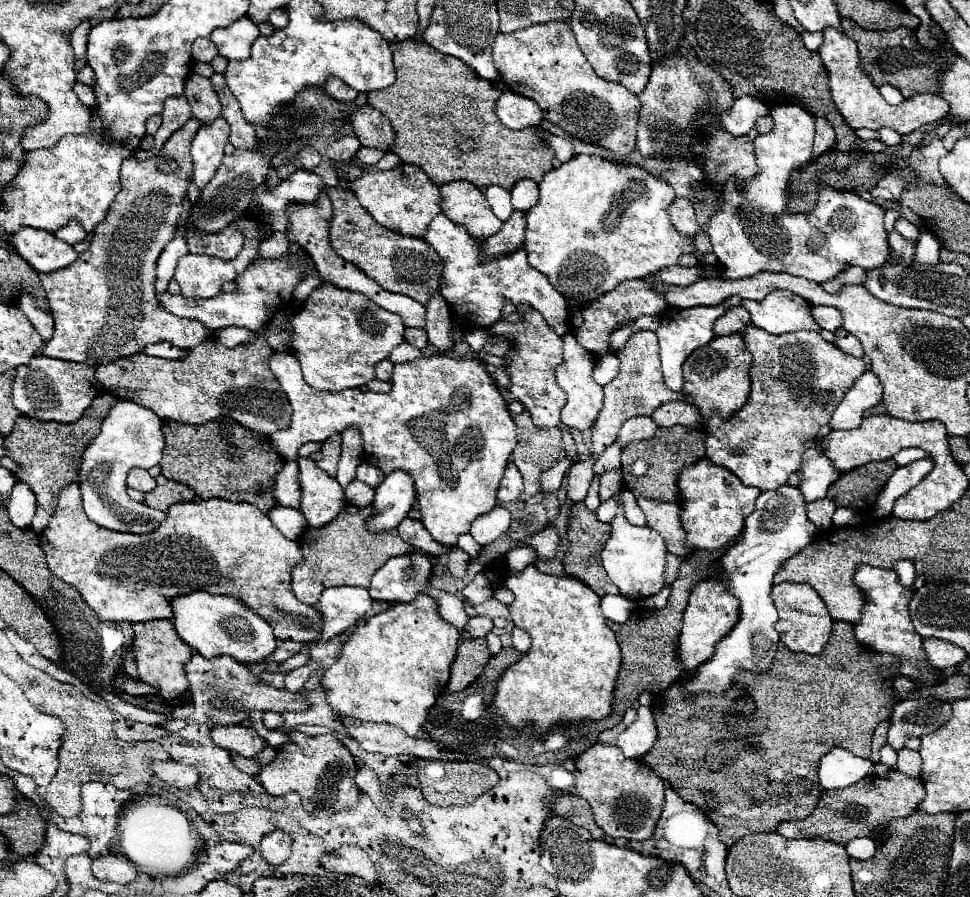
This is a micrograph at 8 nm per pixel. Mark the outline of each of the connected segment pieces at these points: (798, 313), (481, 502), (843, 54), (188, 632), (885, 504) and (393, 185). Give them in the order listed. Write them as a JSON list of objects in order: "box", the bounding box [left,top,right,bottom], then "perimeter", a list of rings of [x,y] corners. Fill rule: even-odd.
[{"box":[740,291,820,335],"perimeter":[[[774,291],[762,301],[742,299],[740,305],[750,313],[756,327],[774,335],[800,329],[820,331],[820,325],[810,315],[812,305],[790,291]]]},{"box":[270,351,516,547],"perimeter":[[[288,351],[274,353],[270,359],[270,369],[292,401],[292,425],[284,431],[276,431],[270,437],[272,447],[286,461],[294,461],[298,457],[298,449],[308,441],[326,441],[330,435],[342,433],[346,427],[356,427],[364,441],[366,461],[384,473],[390,473],[392,469],[404,469],[414,477],[422,525],[436,541],[450,547],[456,545],[458,535],[470,531],[470,525],[478,515],[496,507],[496,487],[508,465],[508,457],[516,447],[516,425],[500,389],[494,385],[492,377],[478,359],[462,361],[434,355],[396,365],[390,393],[372,393],[362,389],[326,393],[312,389],[304,383],[300,365]]]},{"box":[818,29,948,135],"perimeter":[[[824,29],[824,43],[820,45],[818,53],[820,53],[820,57],[826,65],[828,75],[830,75],[832,99],[834,99],[836,107],[840,109],[842,117],[846,119],[846,123],[850,123],[850,127],[854,127],[854,129],[860,129],[860,127],[868,127],[868,129],[890,127],[890,129],[898,131],[900,135],[906,135],[906,133],[912,133],[914,129],[918,129],[924,123],[934,123],[934,121],[940,121],[948,115],[948,105],[940,95],[914,95],[898,107],[888,105],[882,99],[878,87],[874,87],[870,83],[868,75],[862,71],[856,43],[850,37],[846,37],[846,33],[842,33],[842,31]]]},{"box":[172,591,278,665],"perimeter":[[[194,591],[176,597],[172,601],[172,609],[174,609],[172,623],[178,635],[206,659],[228,655],[244,665],[262,663],[278,647],[270,625],[234,597],[224,597],[224,595],[220,597],[220,595],[210,595],[206,591]]]},{"box":[874,457,932,519],"perimeter":[[[926,457],[926,459],[918,459],[910,465],[904,465],[904,467],[898,467],[894,471],[894,475],[888,479],[888,483],[884,485],[886,489],[882,489],[882,493],[878,495],[878,501],[874,503],[874,517],[882,519],[882,517],[888,517],[892,513],[892,507],[894,507],[894,501],[908,493],[914,485],[918,485],[922,481],[922,477],[926,477],[928,473],[932,471],[932,459]]]},{"box":[349,165,442,239],"perimeter":[[[398,165],[390,171],[362,169],[360,177],[350,179],[349,188],[356,193],[360,205],[370,211],[380,225],[408,237],[422,239],[430,221],[442,211],[440,187],[434,185],[418,165]]]}]

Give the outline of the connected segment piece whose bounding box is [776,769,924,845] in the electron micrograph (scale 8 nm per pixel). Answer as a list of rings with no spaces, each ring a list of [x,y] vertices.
[[[892,769],[888,777],[870,775],[846,789],[824,791],[816,809],[808,817],[804,817],[802,821],[786,821],[778,825],[776,831],[788,839],[822,837],[838,845],[846,845],[854,837],[876,839],[892,819],[912,815],[922,803],[922,797],[924,797],[924,785],[920,779],[906,777],[904,773]]]

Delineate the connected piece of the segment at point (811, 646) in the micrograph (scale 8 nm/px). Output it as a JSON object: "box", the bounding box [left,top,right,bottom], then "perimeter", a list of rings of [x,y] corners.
{"box":[770,583,834,655],"perimeter":[[[780,583],[780,585],[774,585],[770,593],[772,593],[774,605],[778,609],[776,631],[780,635],[780,641],[792,651],[810,653],[810,655],[820,653],[830,637],[832,623],[834,623],[834,619],[830,617],[828,609],[826,609],[826,603],[820,599],[820,595],[814,589],[810,589],[808,585],[800,585],[800,583]]]}

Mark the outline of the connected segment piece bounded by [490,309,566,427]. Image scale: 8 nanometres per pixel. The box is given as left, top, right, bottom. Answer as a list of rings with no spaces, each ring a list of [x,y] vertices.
[[[528,309],[522,315],[522,321],[518,323],[508,323],[500,319],[490,327],[490,333],[508,337],[512,341],[512,349],[504,357],[506,361],[504,371],[510,377],[508,389],[530,413],[532,423],[536,427],[560,427],[562,425],[560,411],[566,403],[566,393],[558,387],[554,371],[562,363],[562,339],[550,329],[550,325],[536,309]]]

